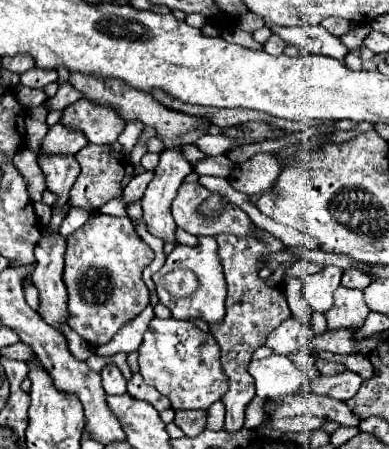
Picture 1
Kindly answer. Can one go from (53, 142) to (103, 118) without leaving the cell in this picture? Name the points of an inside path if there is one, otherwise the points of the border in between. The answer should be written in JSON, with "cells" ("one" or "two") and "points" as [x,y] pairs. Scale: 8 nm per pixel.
{"cells":"two","points":[[59,122],[61,123],[61,126],[64,126],[69,130],[77,131],[79,134],[82,134],[85,137],[85,140],[88,140],[89,142]]}

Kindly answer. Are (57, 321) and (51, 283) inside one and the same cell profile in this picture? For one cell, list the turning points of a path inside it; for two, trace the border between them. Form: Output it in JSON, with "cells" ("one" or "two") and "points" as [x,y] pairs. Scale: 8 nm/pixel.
{"cells":"one","points":[[55,298]]}

